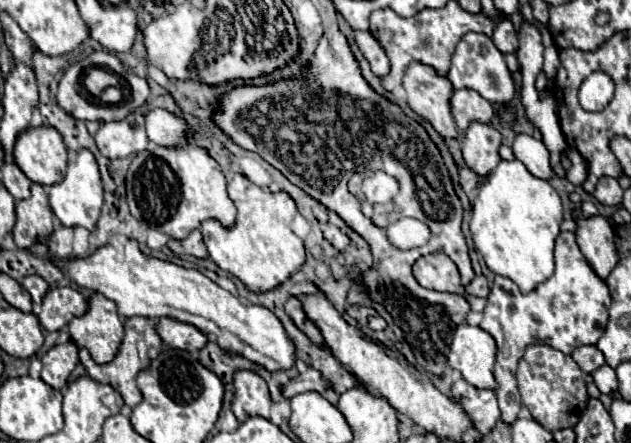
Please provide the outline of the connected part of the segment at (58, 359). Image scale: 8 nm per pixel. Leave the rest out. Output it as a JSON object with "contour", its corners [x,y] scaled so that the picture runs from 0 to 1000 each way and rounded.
{"contour":[[[114,770],[101,779],[86,779],[76,797],[70,797],[63,815],[67,815],[67,860],[86,878],[98,878],[124,819],[124,783]]]}

